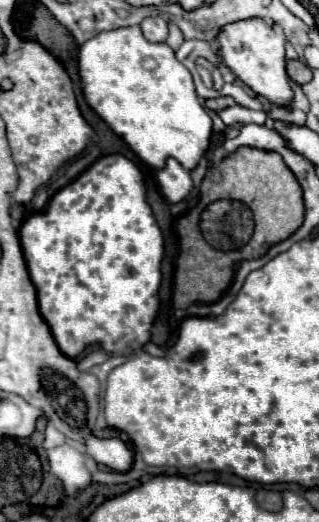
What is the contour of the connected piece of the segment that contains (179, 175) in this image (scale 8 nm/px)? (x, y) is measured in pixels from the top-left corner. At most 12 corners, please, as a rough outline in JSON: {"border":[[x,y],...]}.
{"border":[[173,158],[157,172],[171,204],[193,190],[191,174]]}

